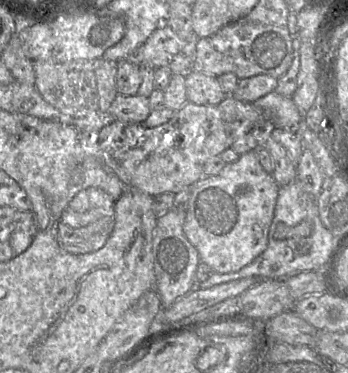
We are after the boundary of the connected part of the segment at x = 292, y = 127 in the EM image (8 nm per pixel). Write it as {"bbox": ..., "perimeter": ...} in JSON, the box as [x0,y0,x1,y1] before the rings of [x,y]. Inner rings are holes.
{"bbox":[253,91,303,133],"perimeter":[[[276,91],[259,98],[253,105],[260,109],[273,127],[299,133],[303,128],[303,117],[292,97],[285,97]]]}

